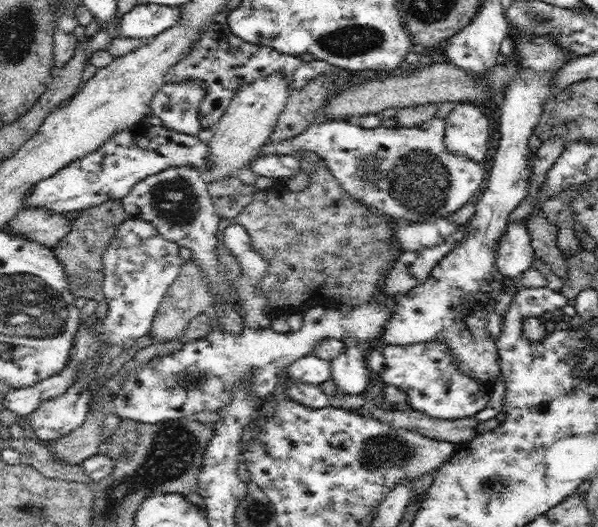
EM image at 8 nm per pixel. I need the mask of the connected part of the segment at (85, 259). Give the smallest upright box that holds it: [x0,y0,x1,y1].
[52,200,128,301]

